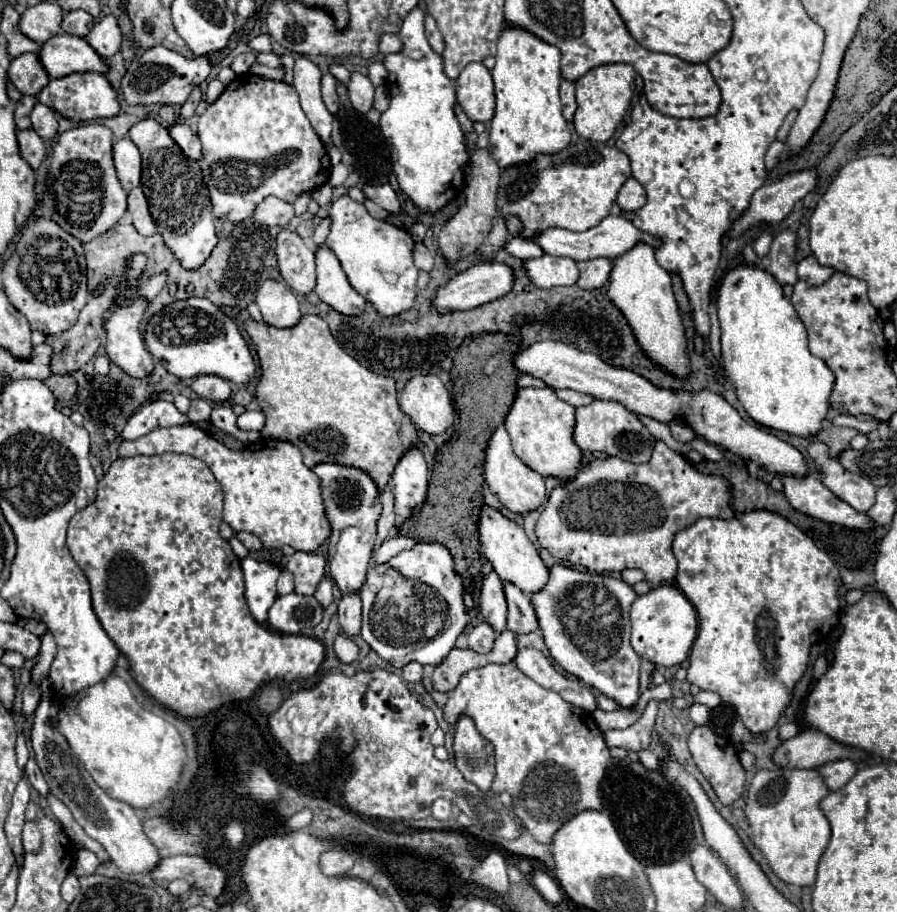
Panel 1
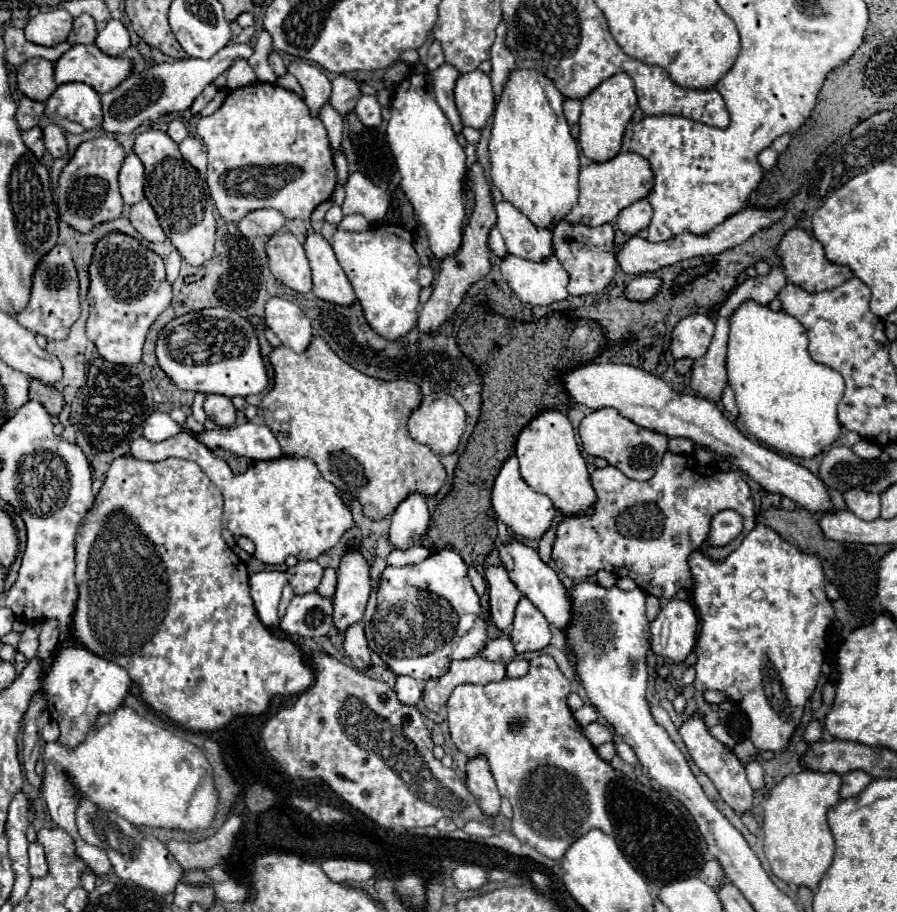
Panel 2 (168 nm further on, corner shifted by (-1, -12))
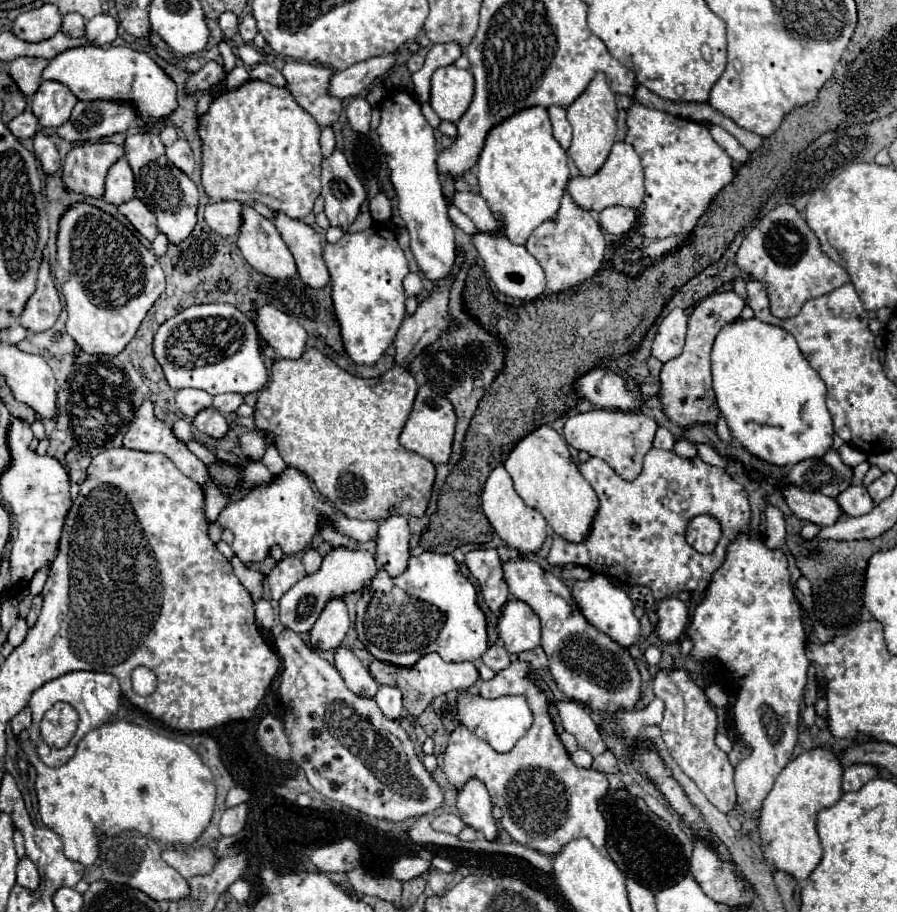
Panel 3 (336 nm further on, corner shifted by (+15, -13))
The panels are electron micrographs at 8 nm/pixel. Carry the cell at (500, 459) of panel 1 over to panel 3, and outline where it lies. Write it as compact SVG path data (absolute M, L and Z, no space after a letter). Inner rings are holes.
M496 466L490 472L480 498L482 498L482 508L484 508L484 514L486 514L488 522L492 524L494 532L508 546L516 548L520 554L532 554L544 544L544 538L546 538L546 520L544 520L544 516L538 510L526 506L526 502L514 492L512 478L510 478L510 474L506 472L504 466Z

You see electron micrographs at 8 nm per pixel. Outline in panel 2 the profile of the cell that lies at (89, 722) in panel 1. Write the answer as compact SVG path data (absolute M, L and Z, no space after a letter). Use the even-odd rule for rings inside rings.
M130 707L100 715L86 741L72 751L60 743L46 743L44 766L42 793L50 817L58 827L72 835L76 853L96 875L106 875L112 869L112 863L104 849L90 847L78 835L75 816L78 796L87 797L104 811L118 813L134 827L164 827L198 833L206 829L216 815L218 791L206 755L194 743L150 723ZM74 789L79 793L75 794Z

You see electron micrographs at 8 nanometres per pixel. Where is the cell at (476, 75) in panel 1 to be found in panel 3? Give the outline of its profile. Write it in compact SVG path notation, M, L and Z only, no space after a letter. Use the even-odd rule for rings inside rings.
M454 64L452 66L444 66L440 70L436 70L436 74L432 74L432 92L430 92L430 106L434 108L434 112L446 120L446 122L458 122L464 112L468 110L470 102L472 102L472 94L474 94L474 78L468 70L460 70Z

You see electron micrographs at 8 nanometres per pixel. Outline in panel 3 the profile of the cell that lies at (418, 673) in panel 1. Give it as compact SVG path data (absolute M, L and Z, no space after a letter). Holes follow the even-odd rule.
M380 686L376 692L376 702L386 718L398 720L402 714L402 692L396 686Z

